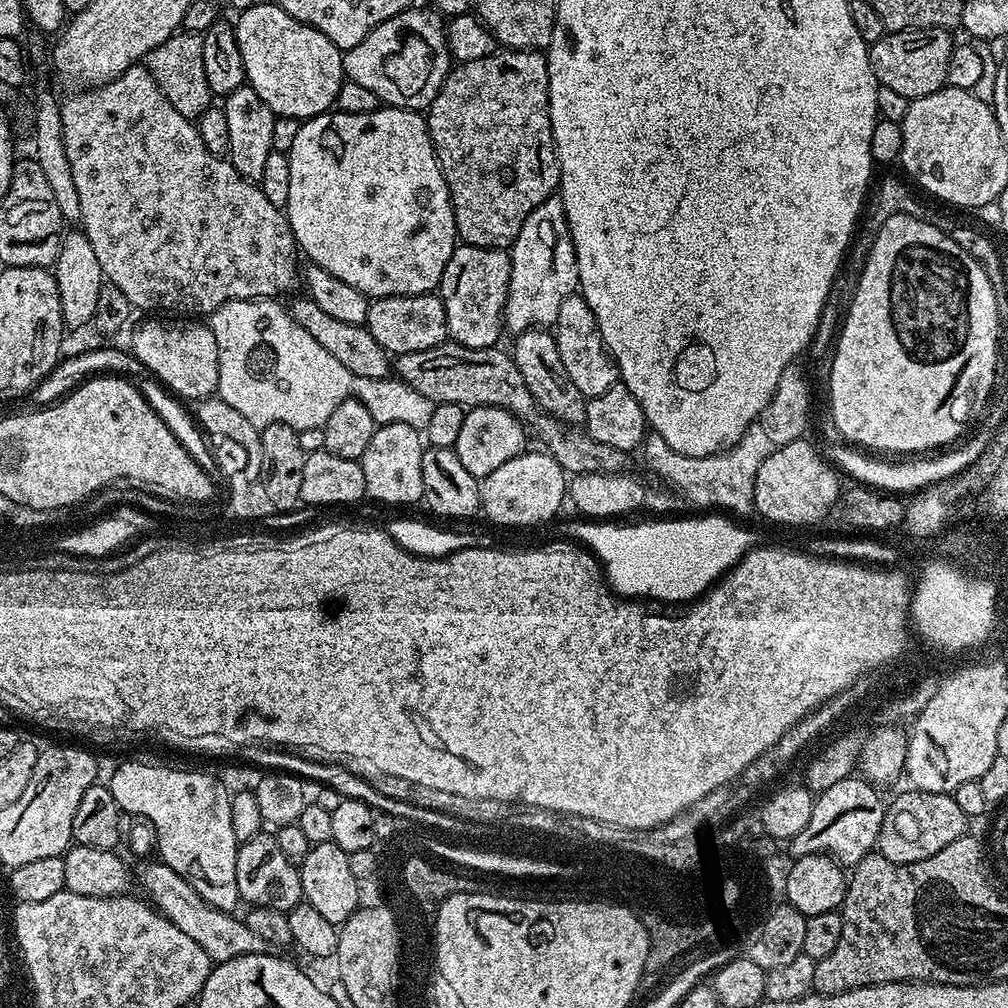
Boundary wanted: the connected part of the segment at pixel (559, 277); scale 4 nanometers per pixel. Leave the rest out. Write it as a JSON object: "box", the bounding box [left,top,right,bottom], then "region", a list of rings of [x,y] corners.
{"box":[503,195,580,334],"region":[[[559,195],[546,198],[546,202],[542,202],[542,206],[538,206],[530,218],[522,222],[522,230],[518,230],[510,255],[510,286],[504,303],[503,327],[507,331],[509,328],[512,334],[519,334],[527,328],[555,325],[558,306],[577,291],[580,282],[576,247]]]}

